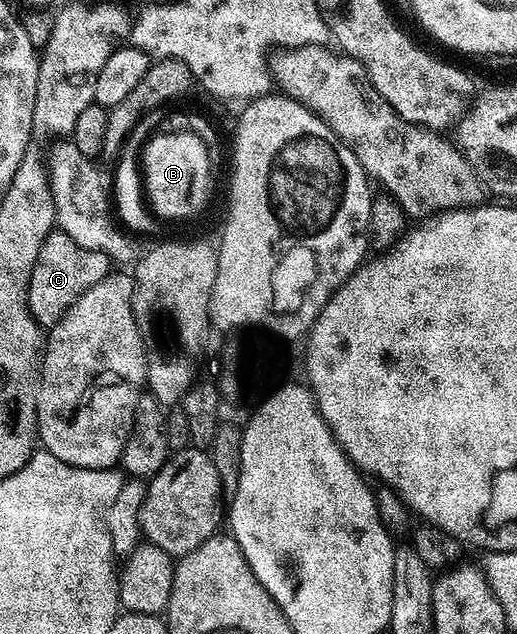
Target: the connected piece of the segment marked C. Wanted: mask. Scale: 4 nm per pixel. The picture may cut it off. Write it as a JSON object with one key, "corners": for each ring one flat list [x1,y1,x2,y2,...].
{"corners":[[52,230,41,246,41,252,37,254,33,276,29,276,29,312,33,312,40,328,56,326,65,312,69,312,69,308,73,308,73,304,77,304,77,300,81,300,81,296,85,296,85,292,93,288,93,284,105,280,112,270,112,260,105,256,105,252,81,248,77,240,73,240,62,230]]}

